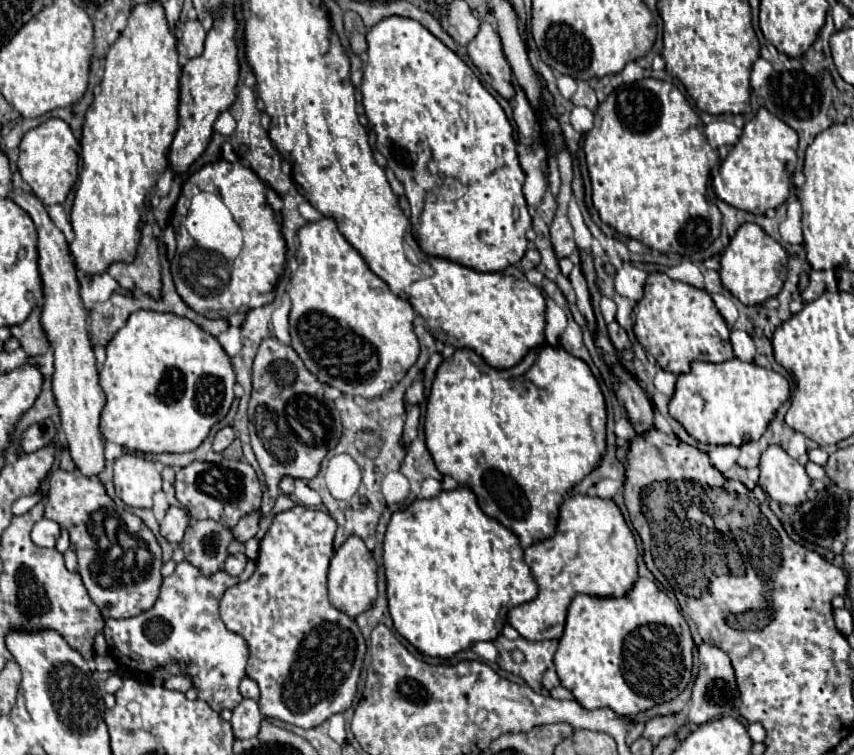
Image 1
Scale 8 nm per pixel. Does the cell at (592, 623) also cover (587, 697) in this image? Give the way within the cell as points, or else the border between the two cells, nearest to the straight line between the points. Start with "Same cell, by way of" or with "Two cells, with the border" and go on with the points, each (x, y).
Same cell, by way of (597, 672)

